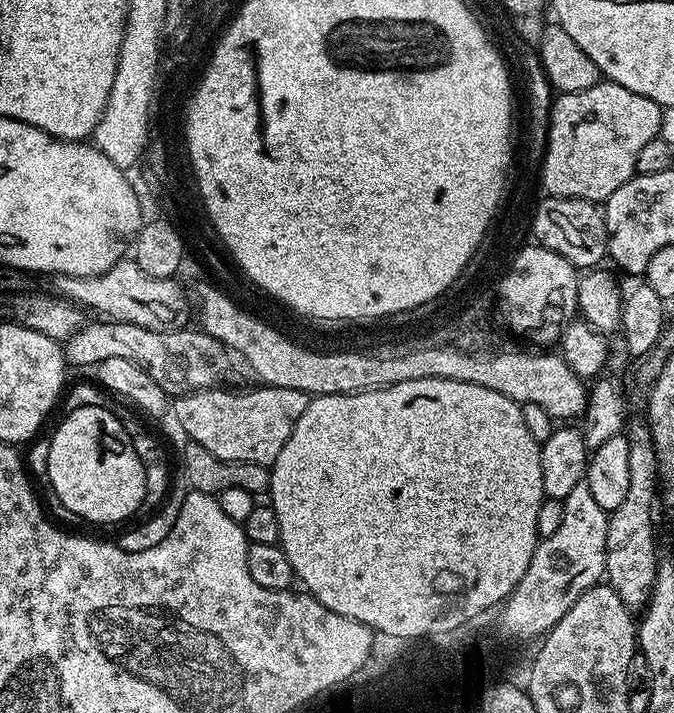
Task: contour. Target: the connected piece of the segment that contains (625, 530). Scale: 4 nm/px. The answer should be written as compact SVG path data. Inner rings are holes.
M629 423L626 435L630 446L630 490L626 490L622 506L608 517L604 571L607 583L616 591L618 598L622 598L628 609L637 610L649 603L658 571L656 524L652 521L652 503L658 500L658 461L652 429L647 423Z

